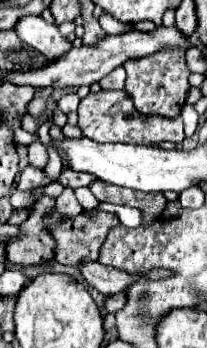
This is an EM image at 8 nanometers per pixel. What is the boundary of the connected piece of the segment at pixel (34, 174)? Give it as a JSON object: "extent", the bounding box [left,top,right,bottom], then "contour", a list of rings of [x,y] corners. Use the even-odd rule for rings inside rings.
{"extent":[17,166,55,190],"contour":[[[27,166],[23,172],[21,172],[21,178],[19,178],[19,184],[17,184],[17,190],[35,190],[35,188],[41,188],[41,186],[47,186],[55,182],[53,178],[49,178],[47,174],[43,174],[41,170],[33,168],[33,166]]]}

